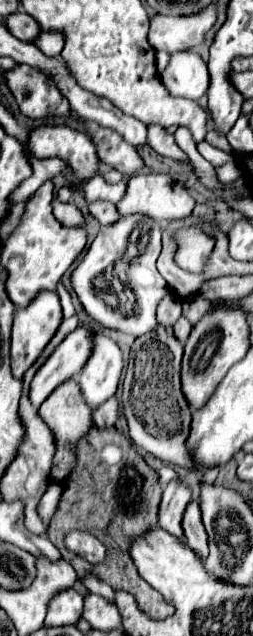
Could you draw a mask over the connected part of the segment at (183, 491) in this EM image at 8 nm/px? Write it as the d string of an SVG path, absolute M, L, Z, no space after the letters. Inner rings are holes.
M181 479L171 481L163 491L163 501L159 507L159 527L177 537L183 537L181 519L189 499L191 499L189 485L181 483Z

